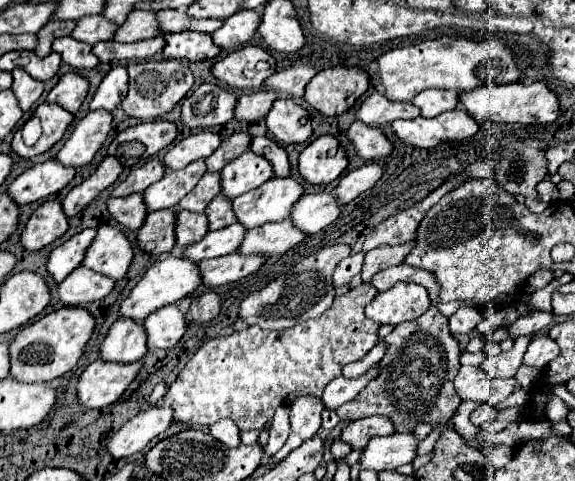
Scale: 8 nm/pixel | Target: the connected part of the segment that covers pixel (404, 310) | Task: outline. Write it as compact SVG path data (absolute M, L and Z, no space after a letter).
M397 282L391 290L379 292L367 306L365 314L377 324L397 326L419 318L431 306L429 294L419 284Z

